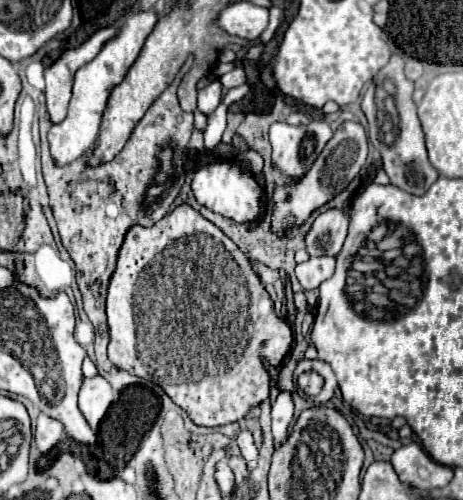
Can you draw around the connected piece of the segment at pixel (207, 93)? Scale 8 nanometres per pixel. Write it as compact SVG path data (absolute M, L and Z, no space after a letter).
M212 81L208 87L204 87L198 93L198 111L202 111L206 117L212 117L214 109L220 105L222 97L220 97L222 85L218 81Z

